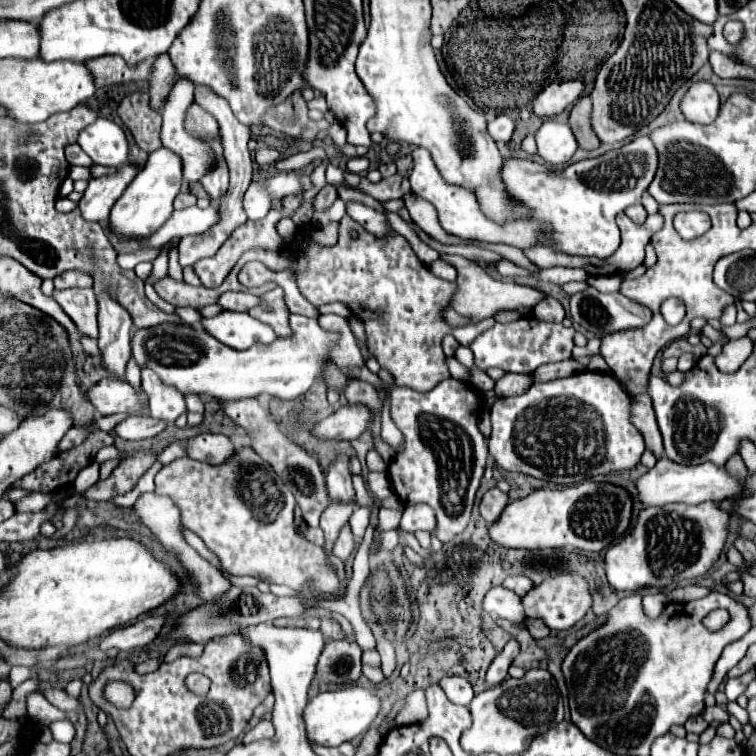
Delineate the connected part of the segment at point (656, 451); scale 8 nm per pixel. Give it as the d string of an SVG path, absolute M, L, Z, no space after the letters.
M648 394L642 396L634 396L632 398L632 422L638 426L638 430L644 434L646 440L646 448L656 456L662 458L664 454L664 446L662 446L662 436L656 424L656 416L654 416L654 408L652 408L652 400Z

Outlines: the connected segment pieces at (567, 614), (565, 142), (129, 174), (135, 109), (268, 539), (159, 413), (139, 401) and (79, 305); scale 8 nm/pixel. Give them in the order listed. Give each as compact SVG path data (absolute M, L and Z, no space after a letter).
M564 572L564 574L556 574L556 576L546 578L540 586L534 586L522 598L522 604L524 604L526 616L542 618L546 622L546 626L552 628L552 630L568 630L584 618L588 608L592 608L592 596L590 596L588 584L582 576Z
M546 120L538 128L536 144L538 144L540 158L554 166L566 164L578 148L570 126L556 122L556 120Z
M128 164L120 168L120 172L114 176L92 178L82 200L78 202L78 210L82 218L88 222L106 222L114 202L122 196L126 186L134 180L136 172L138 168Z
M134 92L124 96L122 102L118 104L118 116L124 122L124 126L132 132L136 144L142 150L154 152L156 148L162 146L160 142L162 116L150 110L146 92Z
M240 448L228 462L220 466L210 466L192 458L178 458L156 474L156 494L170 496L176 502L176 506L182 510L182 524L200 536L206 548L218 556L224 572L232 576L254 576L268 584L290 586L292 590L300 590L306 580L314 580L322 592L330 594L336 590L338 580L324 560L324 548L310 544L294 526L296 500L292 492L274 472L274 468L252 448Z
M142 370L142 390L148 394L150 416L164 422L174 422L178 416L186 414L184 396L170 386L164 386L154 372Z
M104 378L88 388L86 392L88 402L98 410L100 416L128 412L140 414L142 406L146 404L146 394L132 390L126 380L118 378Z
M66 288L54 290L54 300L62 306L62 310L72 318L76 328L96 338L98 336L98 320L96 320L96 296L92 288Z

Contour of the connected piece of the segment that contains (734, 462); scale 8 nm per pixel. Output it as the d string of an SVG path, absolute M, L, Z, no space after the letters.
M740 456L730 458L730 460L728 460L728 464L726 464L726 468L728 468L728 472L732 472L734 476L740 476L740 480L746 480L746 476L748 476L746 466L744 466L744 462L742 462L742 458L740 458Z

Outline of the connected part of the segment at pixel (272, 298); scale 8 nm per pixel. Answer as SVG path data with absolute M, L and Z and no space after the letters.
M276 288L274 292L268 292L262 296L264 298L264 306L252 308L248 314L268 326L274 328L276 336L292 336L292 330L288 328L288 308L284 304L284 292L282 288Z

